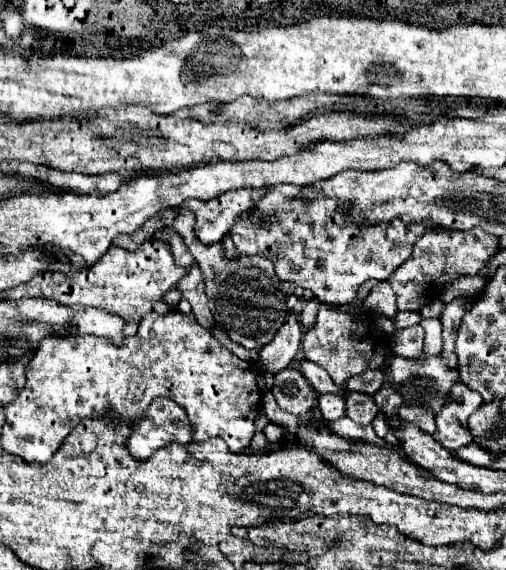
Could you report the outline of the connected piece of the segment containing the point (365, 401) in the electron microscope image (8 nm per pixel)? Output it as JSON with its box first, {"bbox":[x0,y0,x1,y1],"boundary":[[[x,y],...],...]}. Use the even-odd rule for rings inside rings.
{"bbox":[346,392,378,426],"boundary":[[[348,392],[346,396],[346,416],[352,418],[358,426],[368,426],[378,414],[378,406],[374,404],[372,396],[366,396],[362,392]]]}

